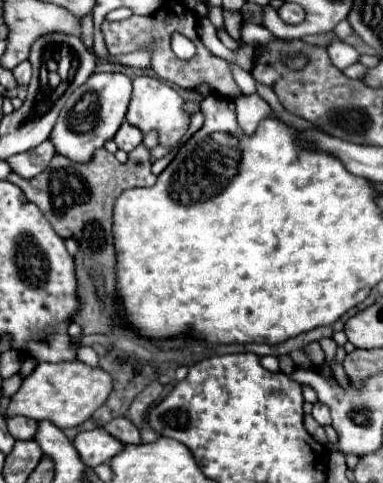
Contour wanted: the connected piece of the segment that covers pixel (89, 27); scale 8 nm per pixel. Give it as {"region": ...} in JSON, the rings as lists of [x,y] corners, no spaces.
{"region":[[[87,16],[81,22],[81,40],[87,48],[93,48],[93,20],[91,20],[91,16]]]}

